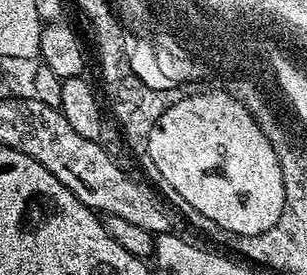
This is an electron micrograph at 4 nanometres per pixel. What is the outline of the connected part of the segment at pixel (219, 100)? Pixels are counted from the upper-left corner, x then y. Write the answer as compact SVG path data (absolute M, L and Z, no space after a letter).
M224 90L197 92L174 104L172 101L149 131L149 149L151 162L159 166L161 180L169 183L186 200L184 203L188 207L199 210L199 214L223 226L223 230L240 236L258 236L271 230L278 221L285 205L279 158L254 116Z

